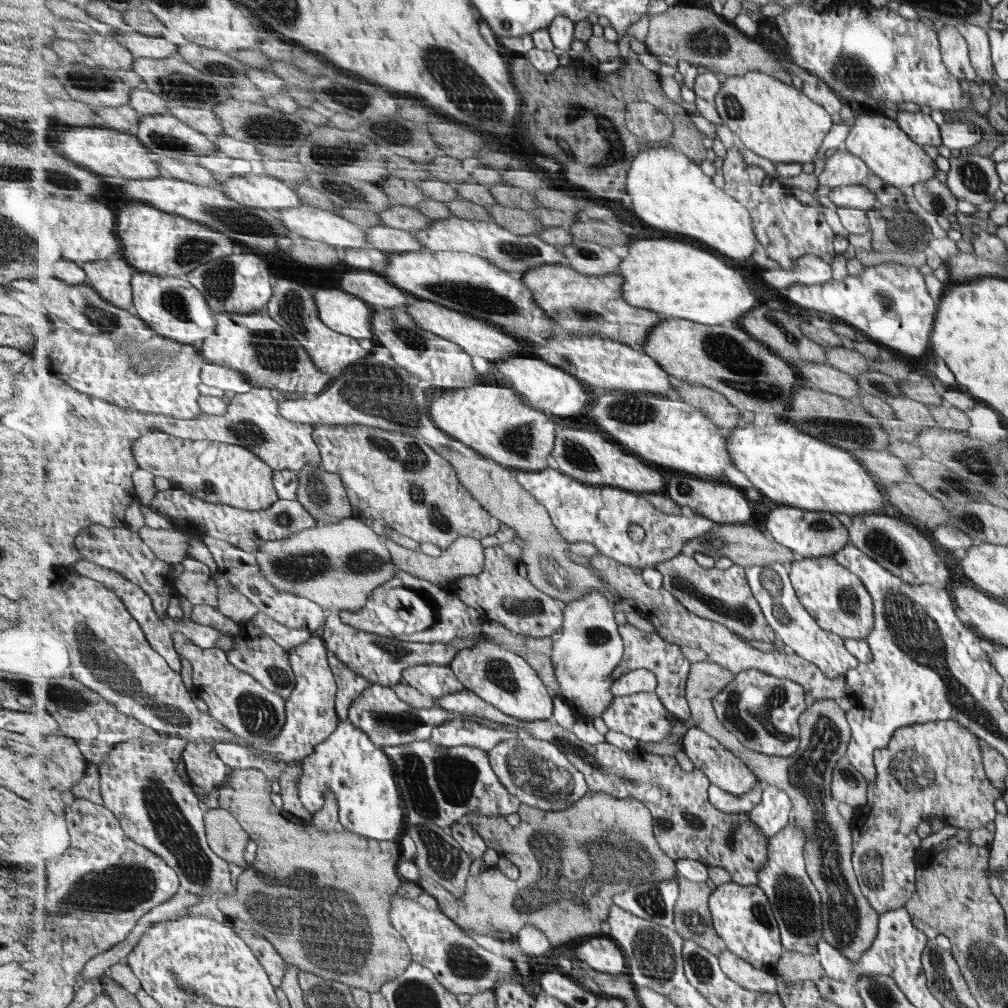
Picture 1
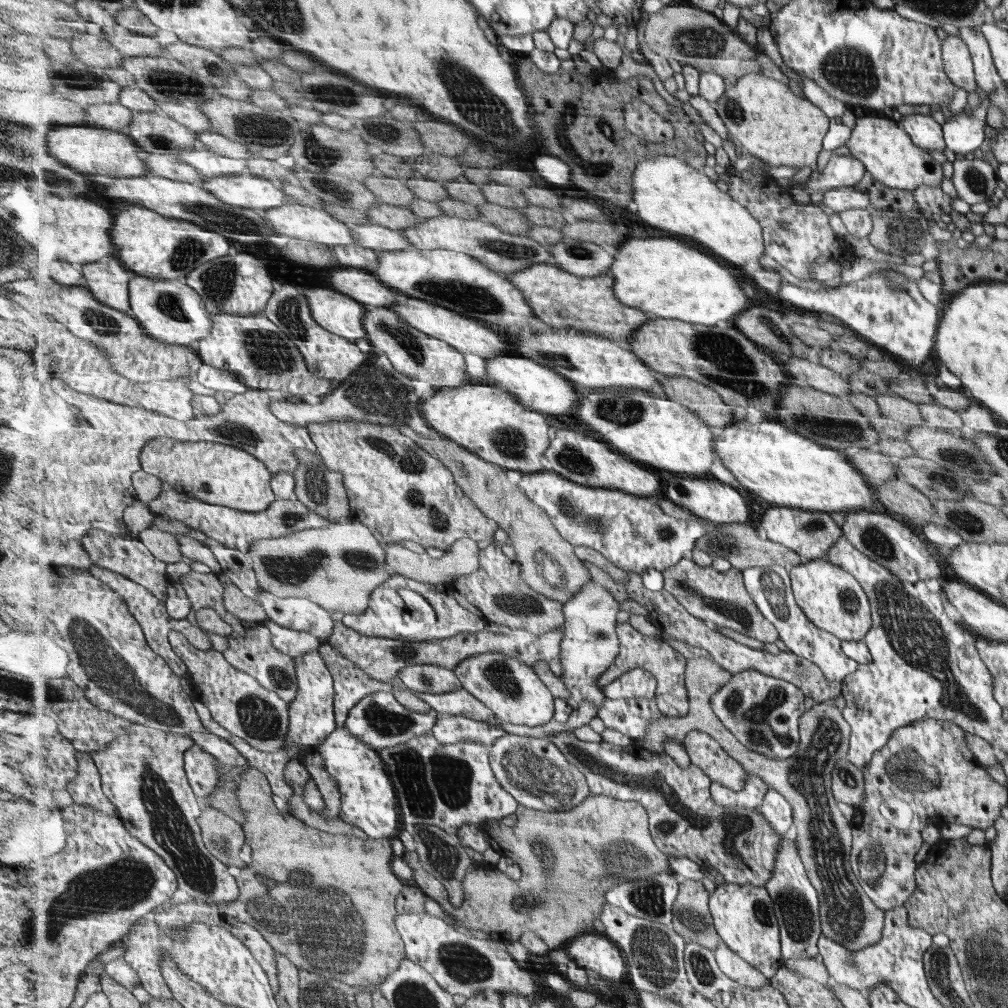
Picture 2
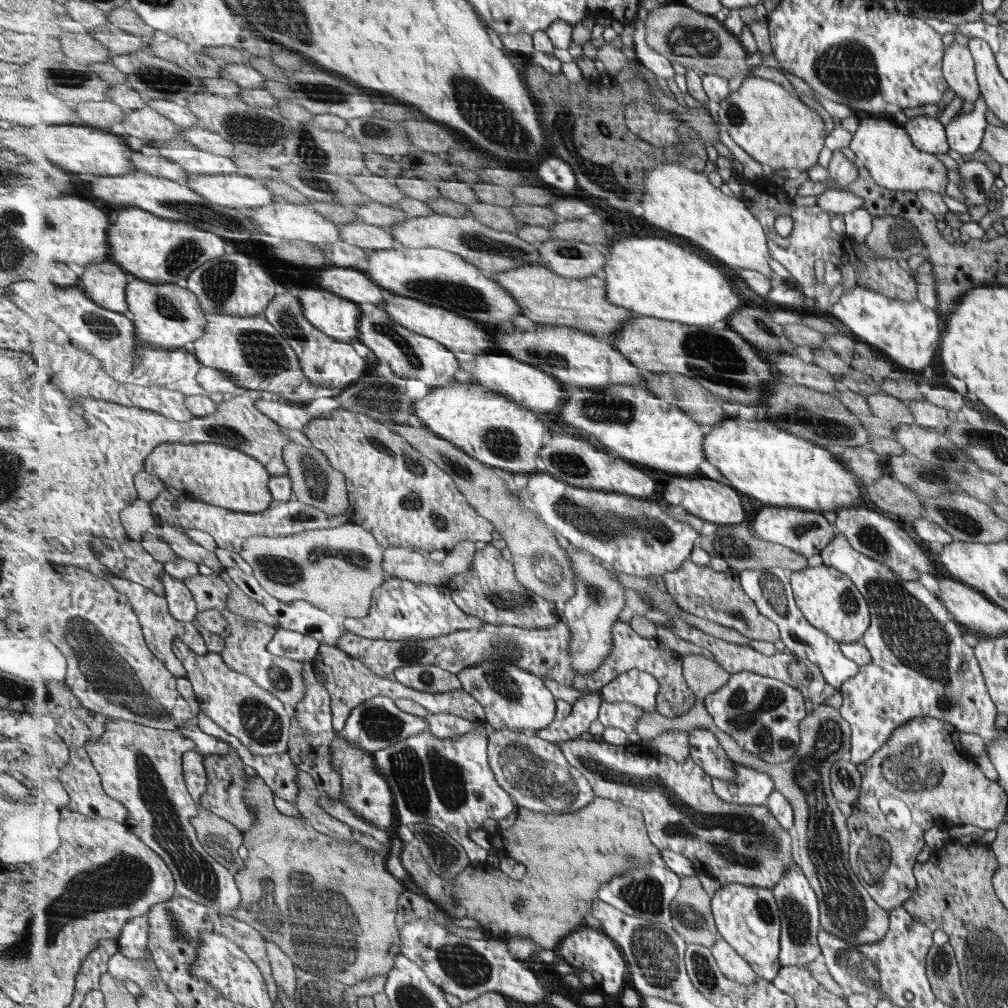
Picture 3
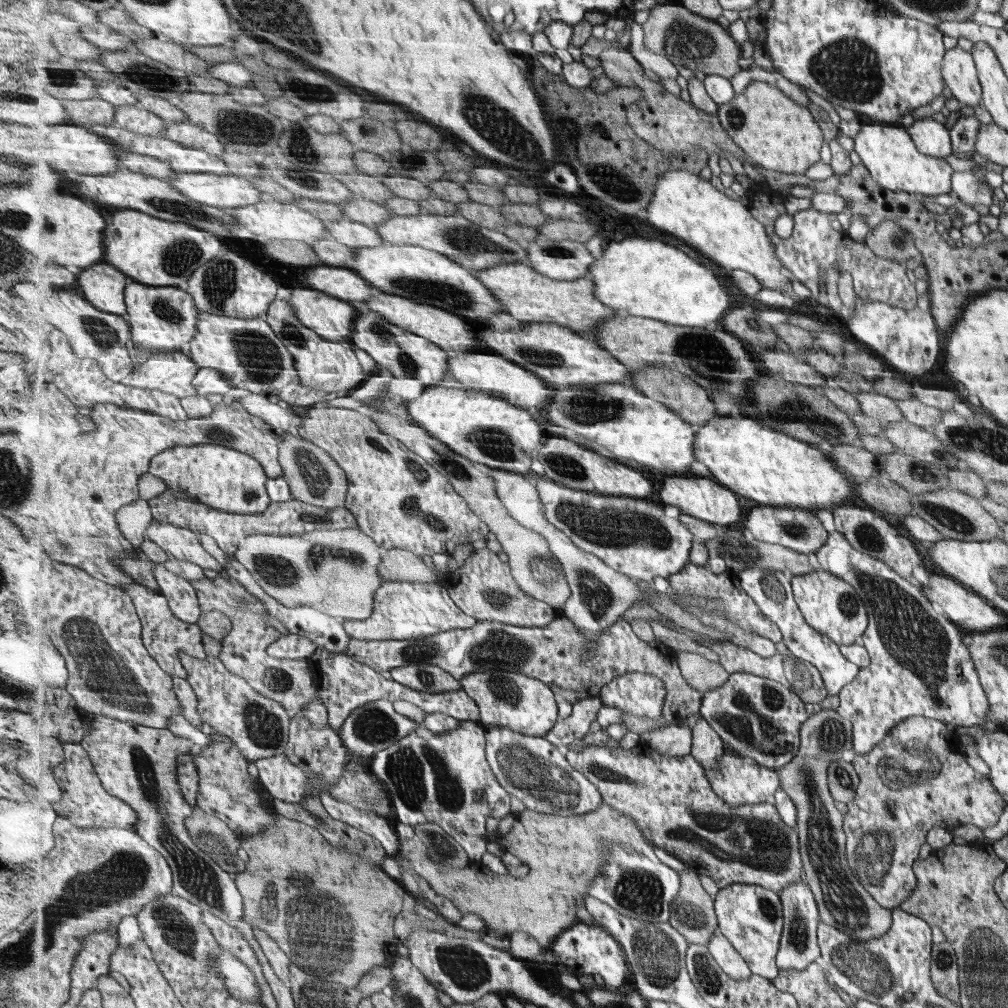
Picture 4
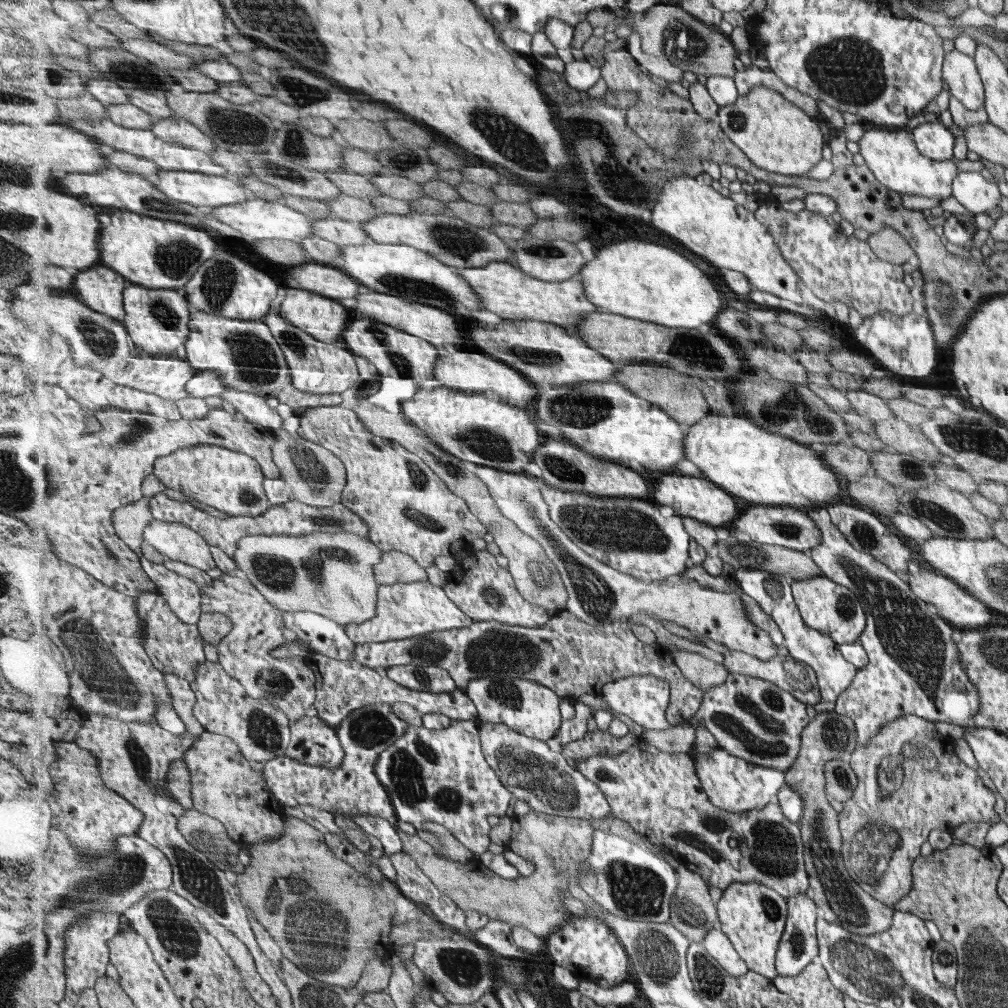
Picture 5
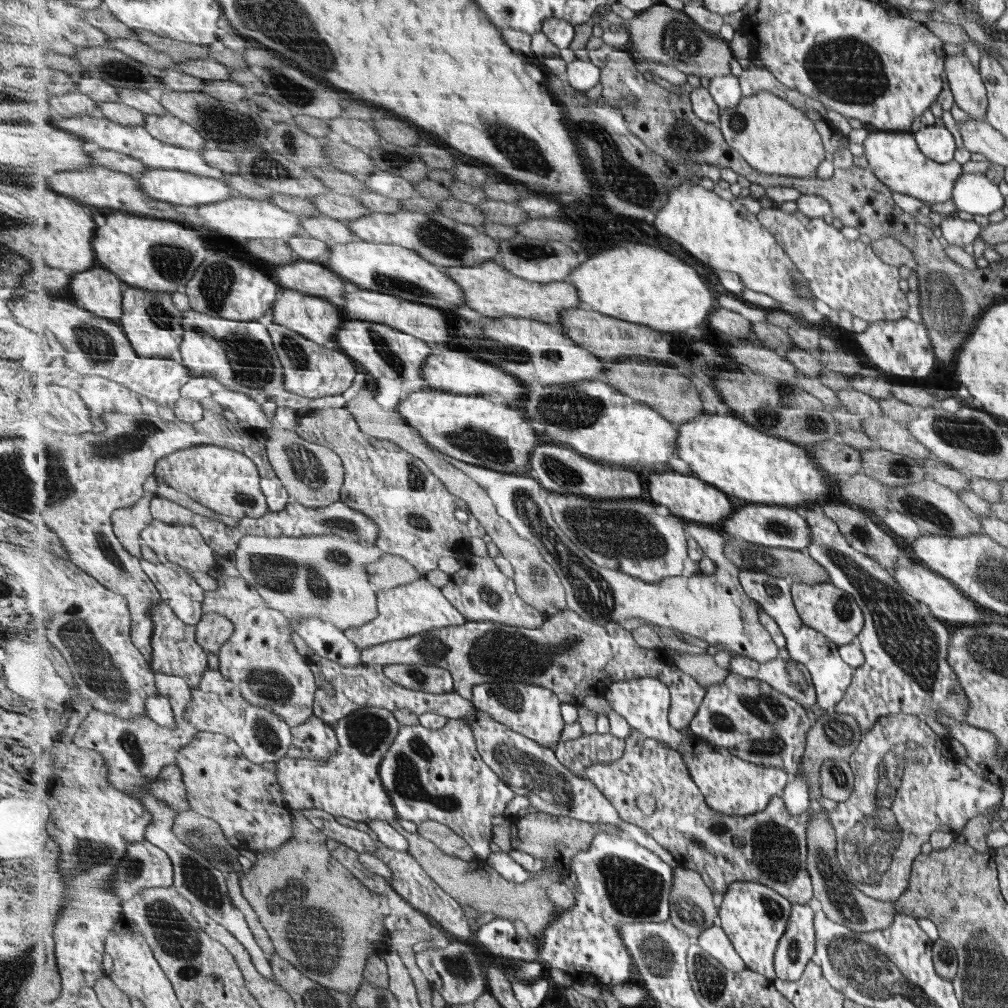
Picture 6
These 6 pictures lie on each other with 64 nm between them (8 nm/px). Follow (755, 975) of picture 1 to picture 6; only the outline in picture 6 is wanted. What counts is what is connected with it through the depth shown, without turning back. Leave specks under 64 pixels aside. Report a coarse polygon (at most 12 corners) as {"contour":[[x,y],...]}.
{"contour":[[721,926],[703,931],[696,942],[727,969],[747,968]]}

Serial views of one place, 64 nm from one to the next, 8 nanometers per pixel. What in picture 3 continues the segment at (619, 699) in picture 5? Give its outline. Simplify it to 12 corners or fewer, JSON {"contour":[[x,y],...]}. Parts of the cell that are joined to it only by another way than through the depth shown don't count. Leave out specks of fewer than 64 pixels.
{"contour":[[633,669],[610,682],[600,695],[653,712],[660,682]]}

